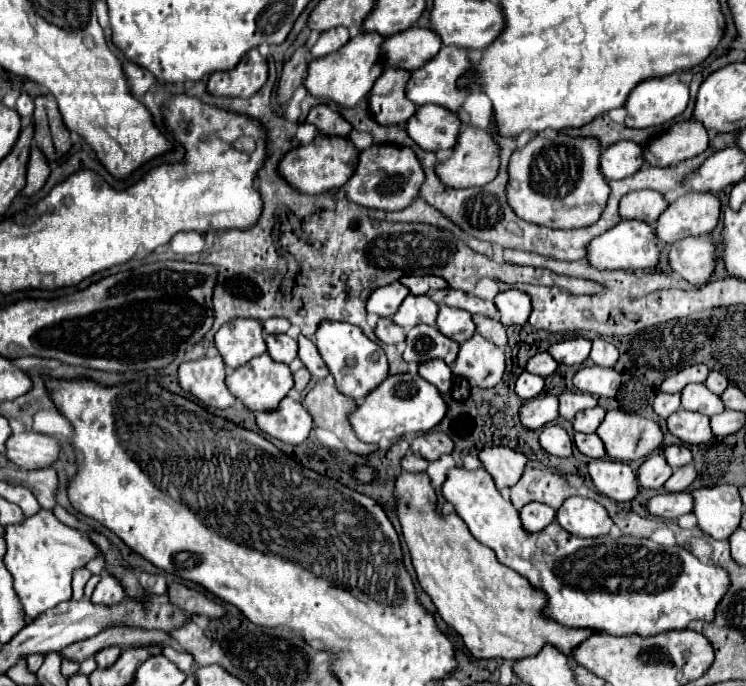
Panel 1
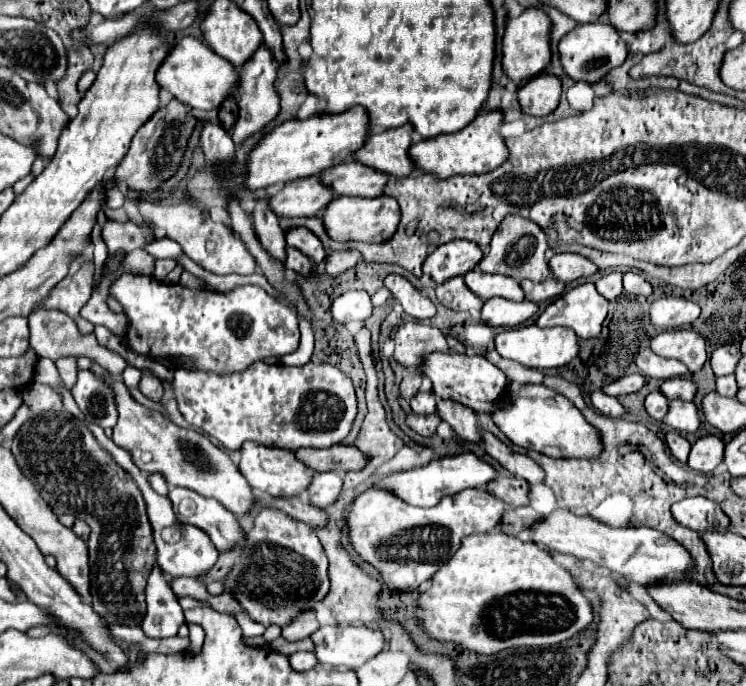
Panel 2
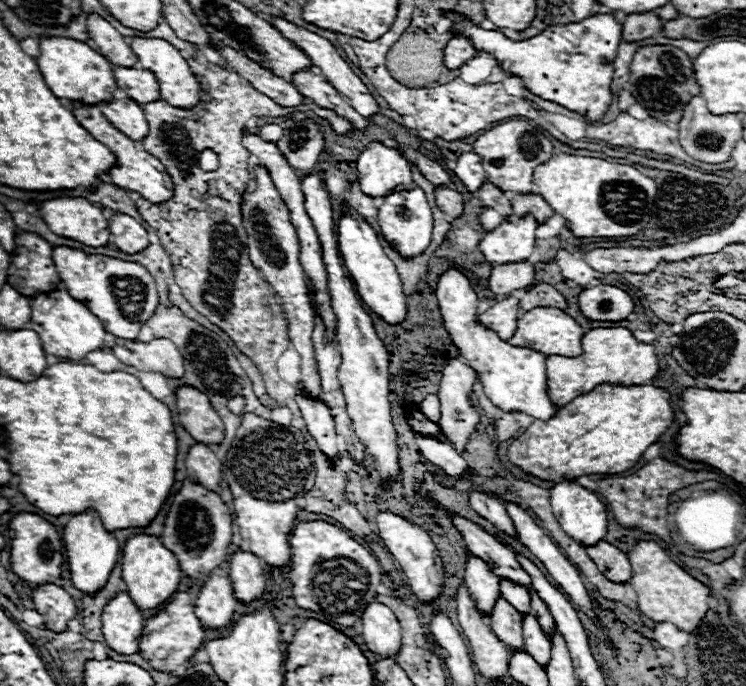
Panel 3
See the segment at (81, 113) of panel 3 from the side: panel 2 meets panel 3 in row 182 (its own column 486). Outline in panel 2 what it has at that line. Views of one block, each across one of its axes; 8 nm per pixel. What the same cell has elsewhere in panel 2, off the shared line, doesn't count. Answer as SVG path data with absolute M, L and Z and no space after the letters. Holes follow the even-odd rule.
M480 112L474 122L470 122L464 130L458 130L456 134L446 134L434 140L420 140L418 144L414 142L408 148L408 156L418 170L434 174L438 180L446 180L458 174L460 176L484 174L498 168L508 158L508 148L502 136L498 134L500 126L502 126L500 112Z

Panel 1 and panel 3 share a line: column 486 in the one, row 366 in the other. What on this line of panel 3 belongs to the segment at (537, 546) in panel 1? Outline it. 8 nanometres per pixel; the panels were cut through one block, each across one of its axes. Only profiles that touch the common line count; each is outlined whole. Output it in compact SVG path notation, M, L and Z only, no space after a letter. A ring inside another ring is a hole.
M458 270L444 272L438 280L436 298L446 330L450 332L460 354L478 372L480 384L484 386L484 394L490 398L494 406L498 406L504 412L524 412L538 420L550 420L560 410L560 406L554 406L548 396L546 356L536 350L510 346L508 342L500 340L492 330L478 324L478 298L476 292L470 288L466 276L462 276Z

